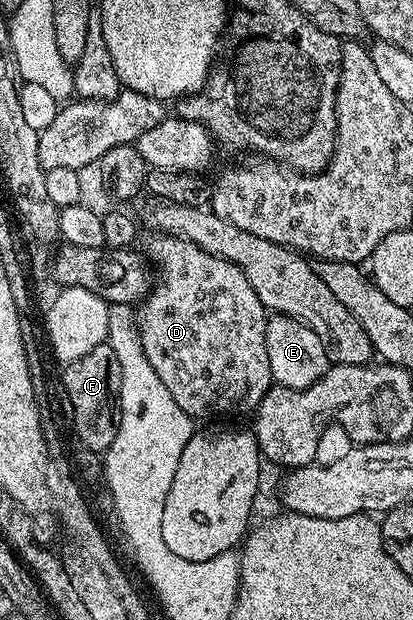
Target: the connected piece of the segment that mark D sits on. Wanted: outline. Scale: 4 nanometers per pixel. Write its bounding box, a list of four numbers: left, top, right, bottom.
[137,233,273,420]

